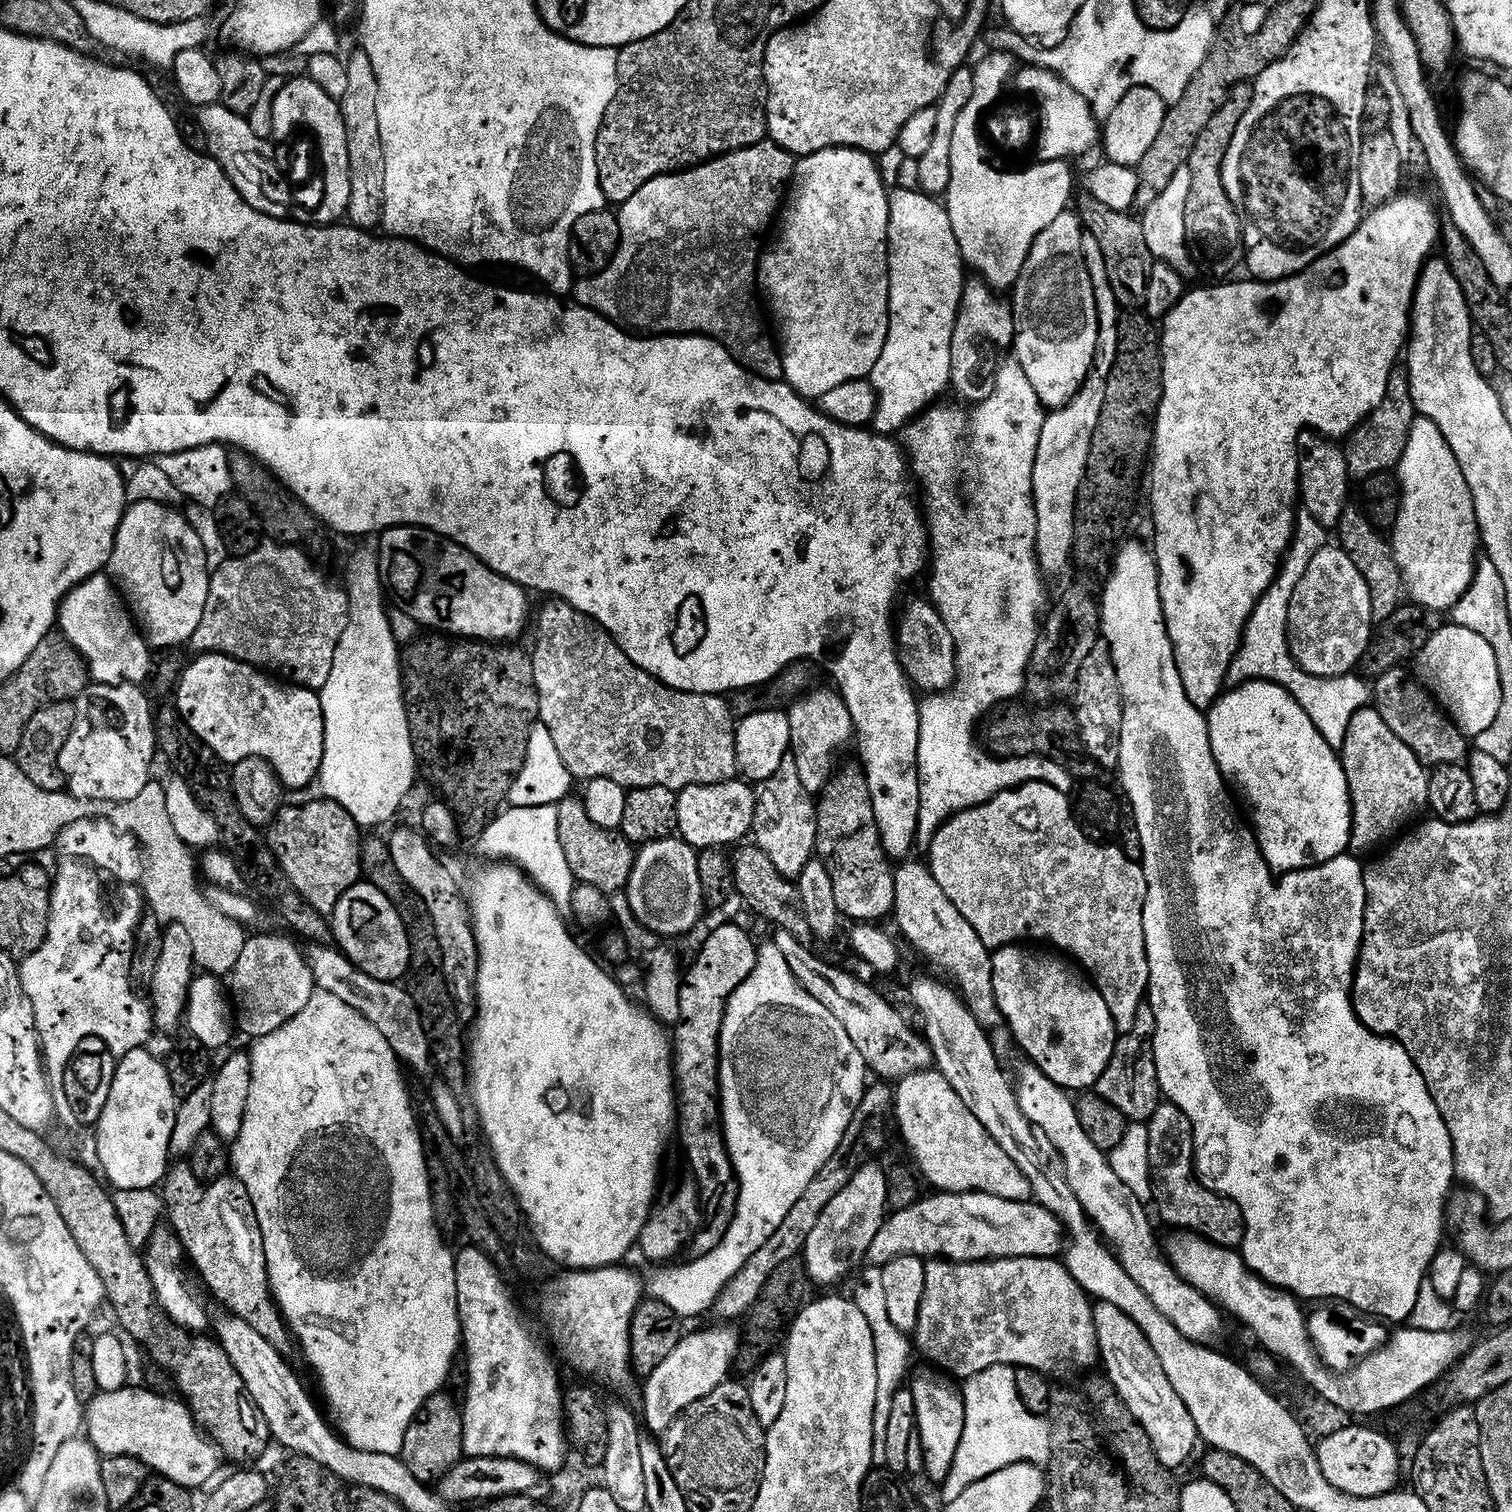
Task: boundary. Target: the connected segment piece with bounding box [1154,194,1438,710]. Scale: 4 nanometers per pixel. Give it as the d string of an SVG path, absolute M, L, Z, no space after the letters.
M1397 195L1394 202L1380 205L1379 209L1371 213L1372 220L1365 219L1362 226L1357 229L1355 236L1349 238L1347 244L1340 245L1334 252L1328 252L1323 260L1316 261L1313 267L1307 268L1305 272L1294 276L1287 276L1282 282L1251 282L1252 284L1228 284L1232 282L1216 282L1212 292L1192 292L1187 293L1186 298L1182 299L1179 307L1171 312L1162 321L1162 347L1164 350L1164 399L1161 403L1158 414L1156 415L1156 434L1154 437L1154 460L1156 456L1156 544L1154 543L1154 555L1156 565L1162 574L1162 599L1164 601L1164 621L1172 634L1172 651L1178 654L1180 665L1180 677L1182 686L1187 690L1188 696L1201 710L1207 710L1213 703L1220 699L1222 687L1228 678L1228 667L1232 664L1232 659L1240 643L1241 636L1244 635L1244 627L1248 625L1248 619L1252 617L1256 603L1260 601L1260 595L1268 589L1269 585L1276 580L1278 565L1283 561L1284 555L1288 552L1288 547L1292 545L1292 534L1296 523L1297 509L1292 508L1292 499L1295 501L1300 495L1300 467L1296 457L1296 443L1302 430L1315 430L1322 436L1329 438L1344 438L1349 432L1355 430L1380 405L1382 397L1388 389L1388 373L1392 371L1397 363L1396 355L1403 353L1406 348L1406 333L1410 328L1410 317L1412 314L1412 301L1416 291L1416 284L1420 281L1420 269L1428 263L1432 247L1438 244L1438 223L1436 224L1436 208L1428 204L1424 196L1404 196Z

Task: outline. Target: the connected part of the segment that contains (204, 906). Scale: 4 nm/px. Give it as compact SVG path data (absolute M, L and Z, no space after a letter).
M149 783L138 798L107 805L107 819L125 833L131 833L146 853L146 867L142 879L144 896L152 907L151 915L165 925L181 924L190 934L192 958L197 969L217 978L227 977L235 970L246 939L245 925L223 916L196 885L198 860L193 849L182 838L169 830L170 815L166 810L166 792L163 783Z

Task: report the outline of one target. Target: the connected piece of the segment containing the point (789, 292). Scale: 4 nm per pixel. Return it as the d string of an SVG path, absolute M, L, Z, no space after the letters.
M833 148L816 152L812 156L797 159L796 170L792 173L792 183L786 192L788 215L785 217L785 229L780 237L777 251L768 256L764 264L764 279L769 285L766 302L776 315L781 356L783 358L784 380L801 397L812 402L819 401L822 394L843 386L846 382L868 380L871 377L878 358L882 358L882 346L886 346L888 337L888 299L890 298L890 278L888 277L888 223L890 222L890 192L884 189L884 180L880 177L881 165L868 152L856 148Z

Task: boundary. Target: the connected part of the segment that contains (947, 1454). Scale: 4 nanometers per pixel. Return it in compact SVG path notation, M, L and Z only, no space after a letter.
M923 1366L910 1380L910 1389L916 1403L915 1431L921 1442L922 1461L928 1476L936 1482L943 1482L948 1476L958 1450L958 1442L964 1429L964 1398L947 1384L945 1373L932 1366Z

